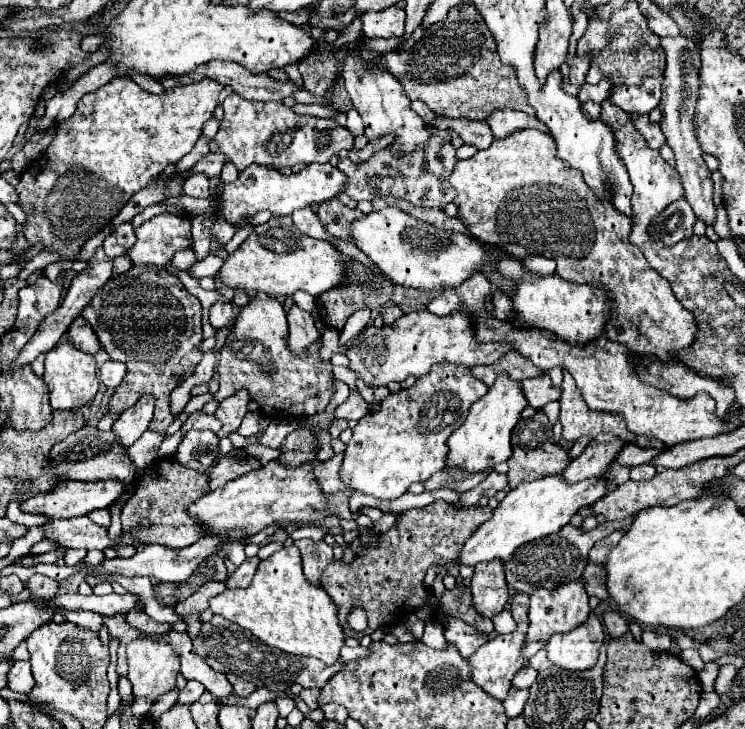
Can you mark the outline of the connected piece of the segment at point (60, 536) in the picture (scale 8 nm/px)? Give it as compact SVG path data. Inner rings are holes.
M73 517L73 519L53 519L45 525L49 531L49 539L59 541L69 549L99 549L105 551L113 547L109 539L109 531L89 521L89 517Z

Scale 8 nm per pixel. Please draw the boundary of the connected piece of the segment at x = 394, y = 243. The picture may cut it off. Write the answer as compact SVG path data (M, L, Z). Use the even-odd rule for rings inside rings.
M385 207L355 219L351 225L351 237L353 243L379 267L379 271L389 277L389 281L421 291L459 287L465 279L479 273L481 267L487 267L487 251L477 239L435 229L397 207Z

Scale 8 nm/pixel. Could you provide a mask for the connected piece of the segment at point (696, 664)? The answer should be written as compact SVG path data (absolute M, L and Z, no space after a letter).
M685 649L685 651L681 651L681 659L689 665L689 667L693 667L697 673L705 667L705 663L701 661L701 657L699 657L699 651L697 649Z

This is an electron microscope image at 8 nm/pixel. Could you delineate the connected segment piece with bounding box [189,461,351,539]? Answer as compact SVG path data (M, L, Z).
M269 461L261 469L233 479L221 489L211 491L189 507L189 515L197 517L205 525L207 533L227 531L231 539L255 535L271 523L315 523L327 515L351 519L349 497L343 493L323 493L321 485L313 475L311 463L303 463L291 469L281 465L279 461Z

